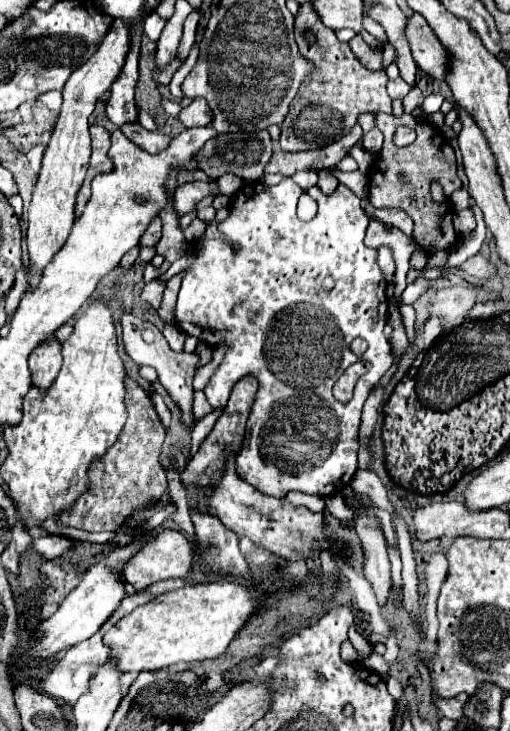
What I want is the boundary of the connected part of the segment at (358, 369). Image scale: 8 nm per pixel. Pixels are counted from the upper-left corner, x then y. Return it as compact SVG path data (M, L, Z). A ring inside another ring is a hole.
M358 361L354 365L350 365L342 377L336 381L334 385L334 397L340 401L340 403L348 403L352 399L352 391L354 391L354 385L358 381L360 375L366 373L366 363L364 361Z

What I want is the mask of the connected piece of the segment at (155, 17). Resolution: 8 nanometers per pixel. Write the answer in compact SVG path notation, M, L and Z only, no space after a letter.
M157 13L149 15L143 23L143 33L149 39L157 41L167 23L167 20L162 19Z

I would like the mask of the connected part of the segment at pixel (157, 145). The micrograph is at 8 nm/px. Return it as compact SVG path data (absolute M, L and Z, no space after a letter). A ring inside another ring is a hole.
M138 123L125 124L121 128L122 132L138 147L142 147L146 153L160 153L170 145L172 135L156 135L146 131L142 125Z

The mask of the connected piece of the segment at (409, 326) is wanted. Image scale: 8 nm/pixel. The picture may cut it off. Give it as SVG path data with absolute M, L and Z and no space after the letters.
M411 304L400 307L402 321L405 326L409 341L412 341L415 335L414 322L416 319L415 310Z

